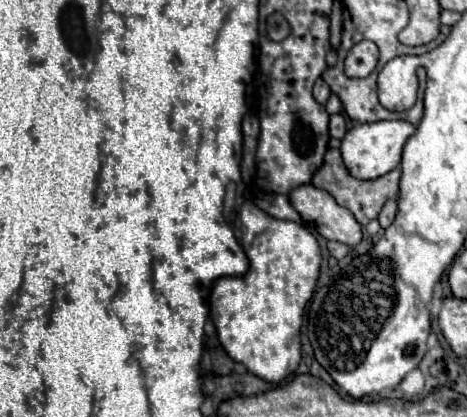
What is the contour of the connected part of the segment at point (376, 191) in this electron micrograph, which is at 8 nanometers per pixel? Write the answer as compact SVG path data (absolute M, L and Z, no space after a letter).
M327 150L325 160L323 160L323 166L317 170L317 174L313 176L311 184L317 186L317 188L327 190L337 200L337 204L341 204L347 210L351 210L353 216L357 218L357 222L361 226L367 226L369 220L377 218L377 214L379 214L379 210L381 210L381 206L383 206L385 200L397 198L397 192L399 192L399 176L401 176L401 170L399 168L397 170L391 170L389 174L385 174L385 176L381 176L377 180L357 180L357 178L349 176L349 172L345 172L345 170L339 170L337 172L337 164L343 164L339 150Z

